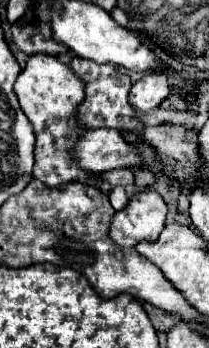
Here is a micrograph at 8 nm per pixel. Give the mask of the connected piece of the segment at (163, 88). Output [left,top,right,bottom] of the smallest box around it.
[130,72,170,112]

